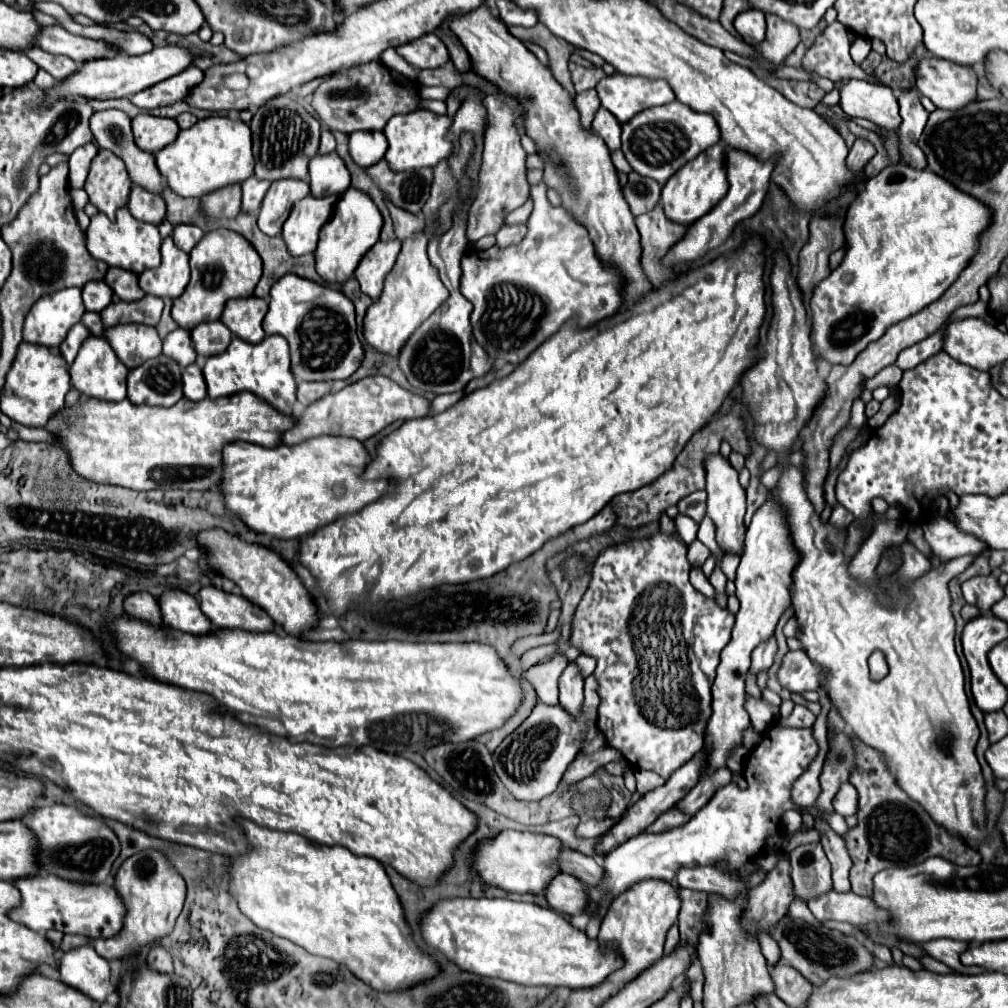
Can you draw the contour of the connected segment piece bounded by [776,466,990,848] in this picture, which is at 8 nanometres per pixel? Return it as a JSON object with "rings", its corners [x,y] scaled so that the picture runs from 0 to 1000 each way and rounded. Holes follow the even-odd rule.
{"rings":[[[780,462],[774,478],[770,480],[770,490],[776,502],[782,506],[782,520],[786,528],[786,536],[794,546],[794,560],[788,565],[786,579],[786,603],[790,607],[790,615],[794,619],[792,635],[798,639],[800,649],[819,665],[817,685],[823,690],[825,698],[837,710],[841,722],[863,742],[871,744],[889,778],[911,796],[923,812],[944,825],[952,833],[960,835],[960,839],[970,841],[980,835],[978,823],[978,776],[974,772],[972,758],[968,754],[966,742],[972,732],[970,718],[962,706],[962,696],[956,687],[956,669],[952,661],[952,653],[946,645],[946,611],[942,607],[942,589],[940,577],[956,567],[966,556],[968,550],[952,552],[938,558],[933,563],[925,563],[917,573],[909,575],[901,581],[905,589],[905,597],[901,605],[891,611],[889,607],[875,603],[869,597],[871,583],[857,583],[847,577],[841,569],[841,558],[835,550],[837,530],[829,528],[823,520],[815,520],[813,512],[808,508],[800,486],[798,486],[798,470],[794,464]],[[873,645],[881,657],[881,671],[867,677],[861,667],[861,651]]]}

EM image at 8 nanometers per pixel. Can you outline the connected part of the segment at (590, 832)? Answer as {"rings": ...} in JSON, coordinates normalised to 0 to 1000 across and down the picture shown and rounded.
{"rings":[[[599,812],[599,813],[583,813],[583,815],[577,815],[573,821],[571,821],[571,827],[575,831],[593,831],[593,829],[599,829],[609,817],[613,815],[613,812]]]}

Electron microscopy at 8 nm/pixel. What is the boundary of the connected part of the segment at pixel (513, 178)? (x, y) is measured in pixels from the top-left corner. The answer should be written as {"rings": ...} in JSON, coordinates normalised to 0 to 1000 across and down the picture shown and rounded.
{"rings":[[[490,95],[480,97],[480,107],[484,111],[486,125],[480,135],[480,151],[478,151],[478,165],[476,165],[476,175],[474,175],[474,190],[470,200],[466,202],[464,208],[464,226],[462,234],[464,238],[472,240],[478,234],[492,232],[500,224],[500,216],[516,206],[524,196],[526,196],[526,183],[522,179],[522,167],[520,167],[520,157],[522,151],[516,145],[516,135],[510,125],[510,117],[514,109],[510,105],[498,103]]]}

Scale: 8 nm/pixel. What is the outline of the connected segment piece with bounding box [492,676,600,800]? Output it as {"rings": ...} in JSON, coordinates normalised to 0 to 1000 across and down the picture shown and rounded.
{"rings":[[[583,671],[579,679],[579,698],[573,710],[563,708],[556,698],[544,700],[536,696],[528,704],[528,708],[506,730],[500,732],[500,736],[490,744],[488,754],[494,772],[502,778],[510,792],[536,794],[552,784],[563,758],[571,752],[575,744],[575,732],[579,732],[585,716],[591,716],[593,700],[593,679],[589,671]]]}

